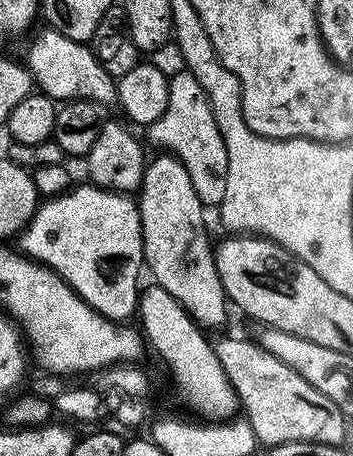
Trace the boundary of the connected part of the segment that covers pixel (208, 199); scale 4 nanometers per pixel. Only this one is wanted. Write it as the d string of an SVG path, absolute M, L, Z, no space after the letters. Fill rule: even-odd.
M190 71L169 77L167 109L163 109L159 121L147 128L147 135L187 169L199 201L206 208L220 208L223 193L227 193L227 145L223 145L223 133L219 133L219 125L215 125L203 85L195 81Z

